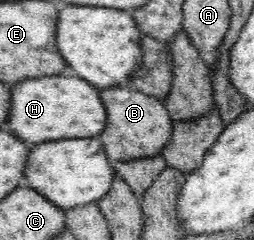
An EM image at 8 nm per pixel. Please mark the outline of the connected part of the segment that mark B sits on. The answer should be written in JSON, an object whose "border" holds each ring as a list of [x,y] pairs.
{"border":[[[128,86],[99,89],[107,121],[104,130],[98,135],[109,161],[129,161],[137,158],[152,158],[162,155],[163,149],[172,136],[172,121],[165,102],[155,96],[132,90]]]}

